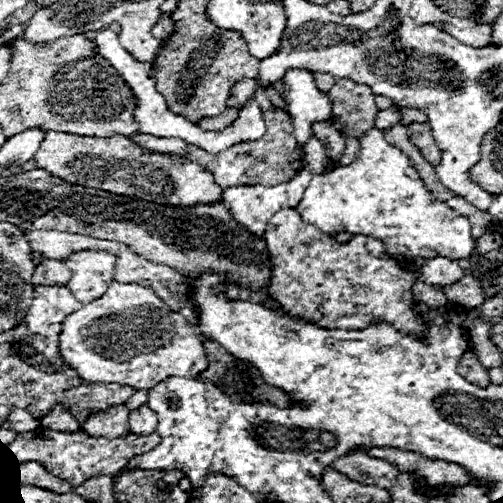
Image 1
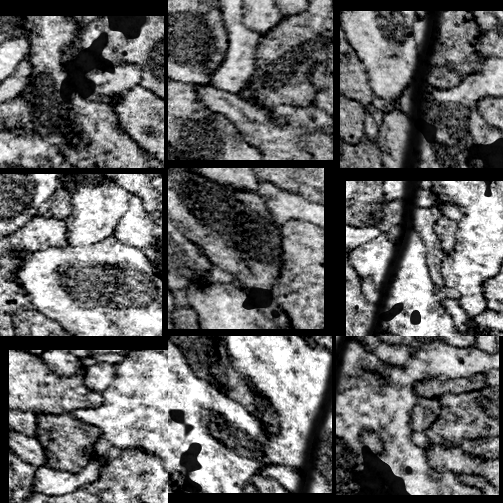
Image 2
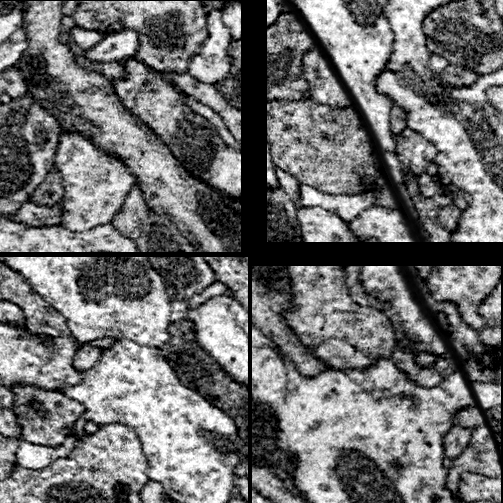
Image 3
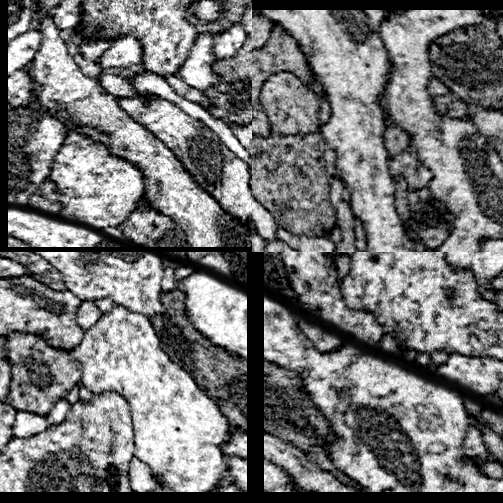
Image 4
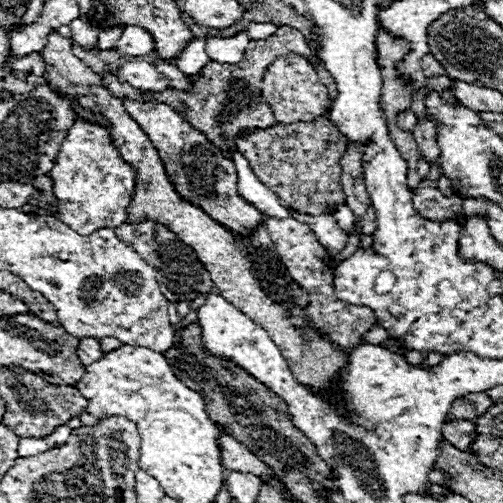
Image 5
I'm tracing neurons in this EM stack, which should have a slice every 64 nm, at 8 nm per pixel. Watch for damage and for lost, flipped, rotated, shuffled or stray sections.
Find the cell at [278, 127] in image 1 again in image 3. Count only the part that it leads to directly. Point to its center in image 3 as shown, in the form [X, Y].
[326, 148]

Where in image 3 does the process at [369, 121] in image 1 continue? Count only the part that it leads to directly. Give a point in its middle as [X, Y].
[417, 153]

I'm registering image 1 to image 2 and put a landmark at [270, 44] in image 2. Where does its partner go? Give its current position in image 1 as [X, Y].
[161, 75]

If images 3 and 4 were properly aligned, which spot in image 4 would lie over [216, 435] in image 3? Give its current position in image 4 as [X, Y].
[205, 417]

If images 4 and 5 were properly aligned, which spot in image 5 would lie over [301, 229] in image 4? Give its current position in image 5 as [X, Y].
[308, 206]

